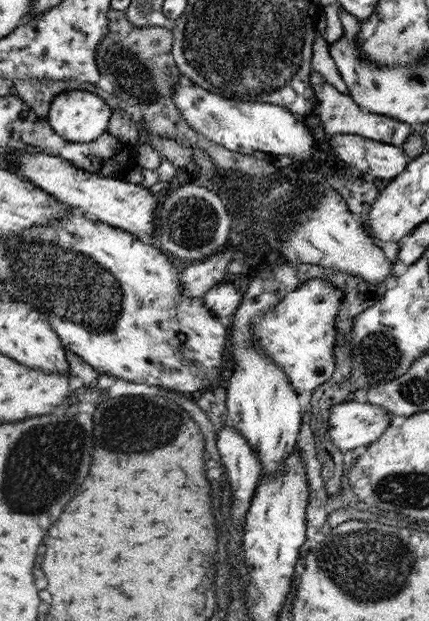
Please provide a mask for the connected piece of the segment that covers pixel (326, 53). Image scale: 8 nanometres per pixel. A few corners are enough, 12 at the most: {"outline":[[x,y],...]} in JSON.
{"outline":[[321,34],[315,38],[312,63],[326,84],[348,95]]}

